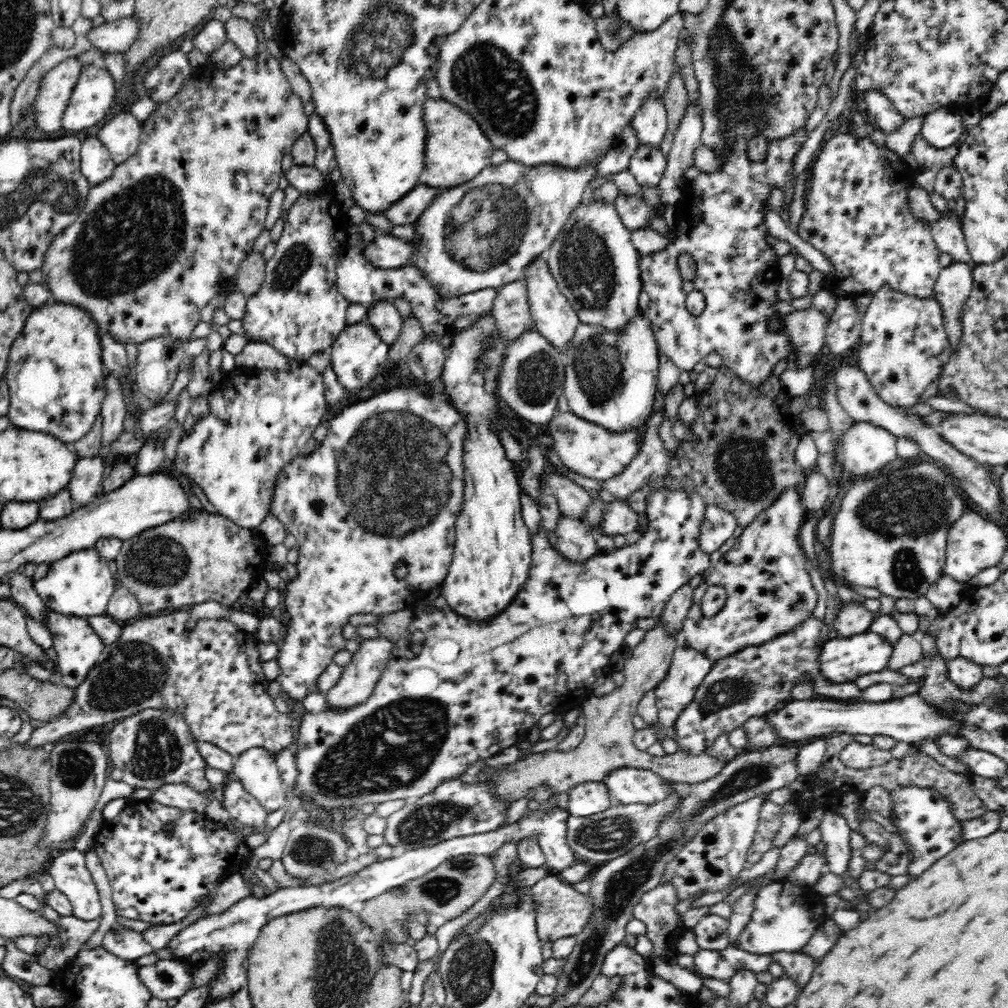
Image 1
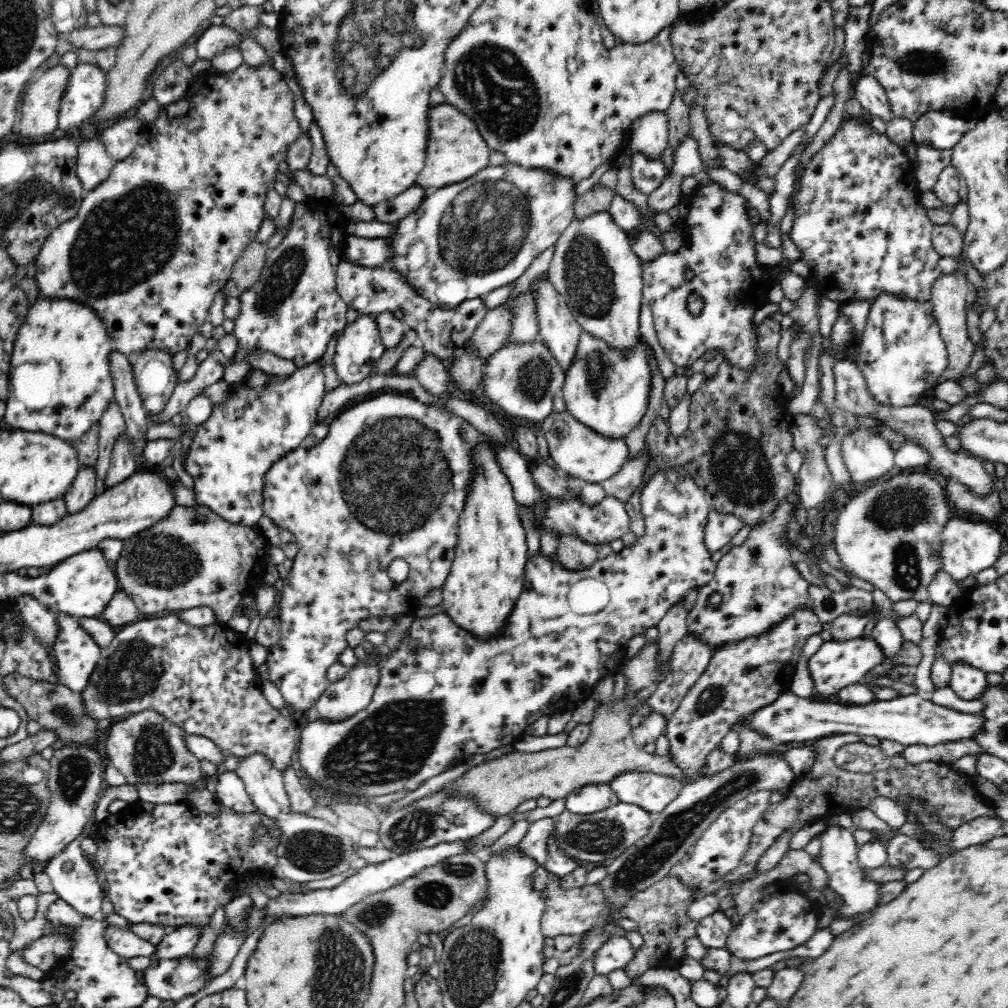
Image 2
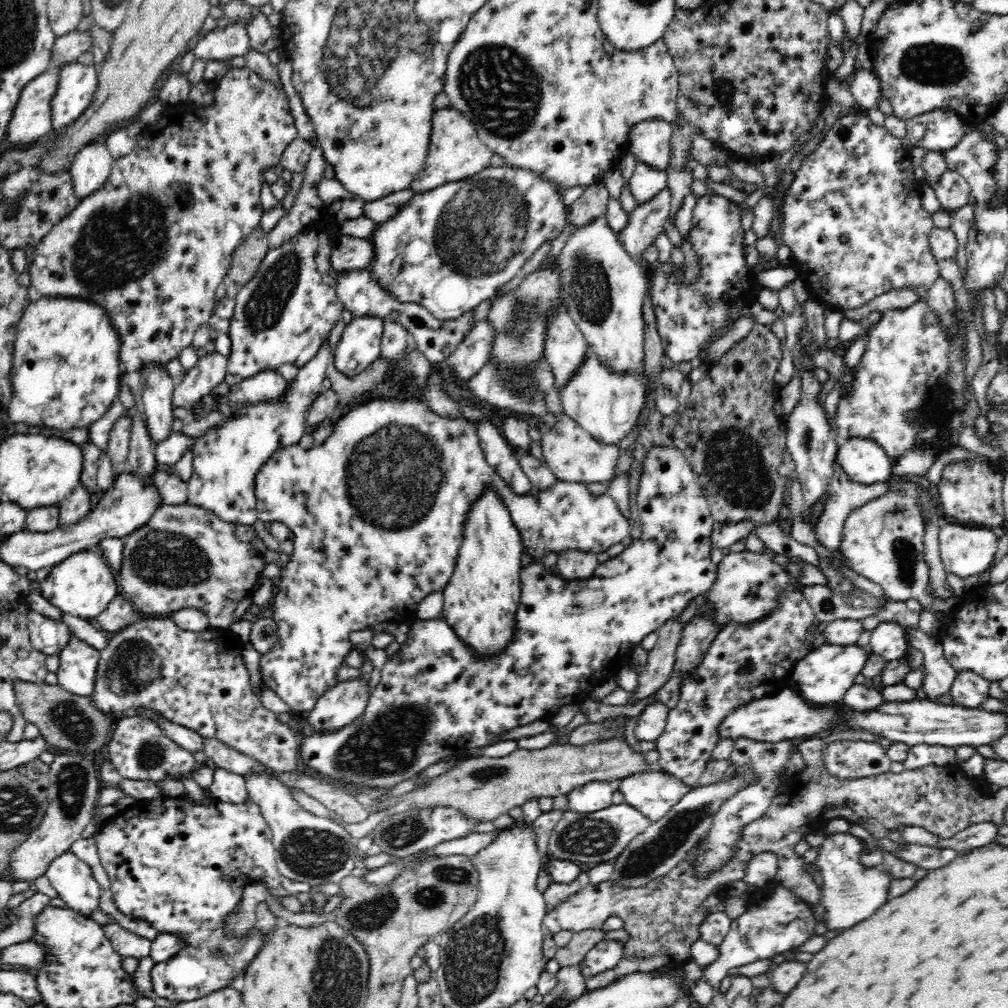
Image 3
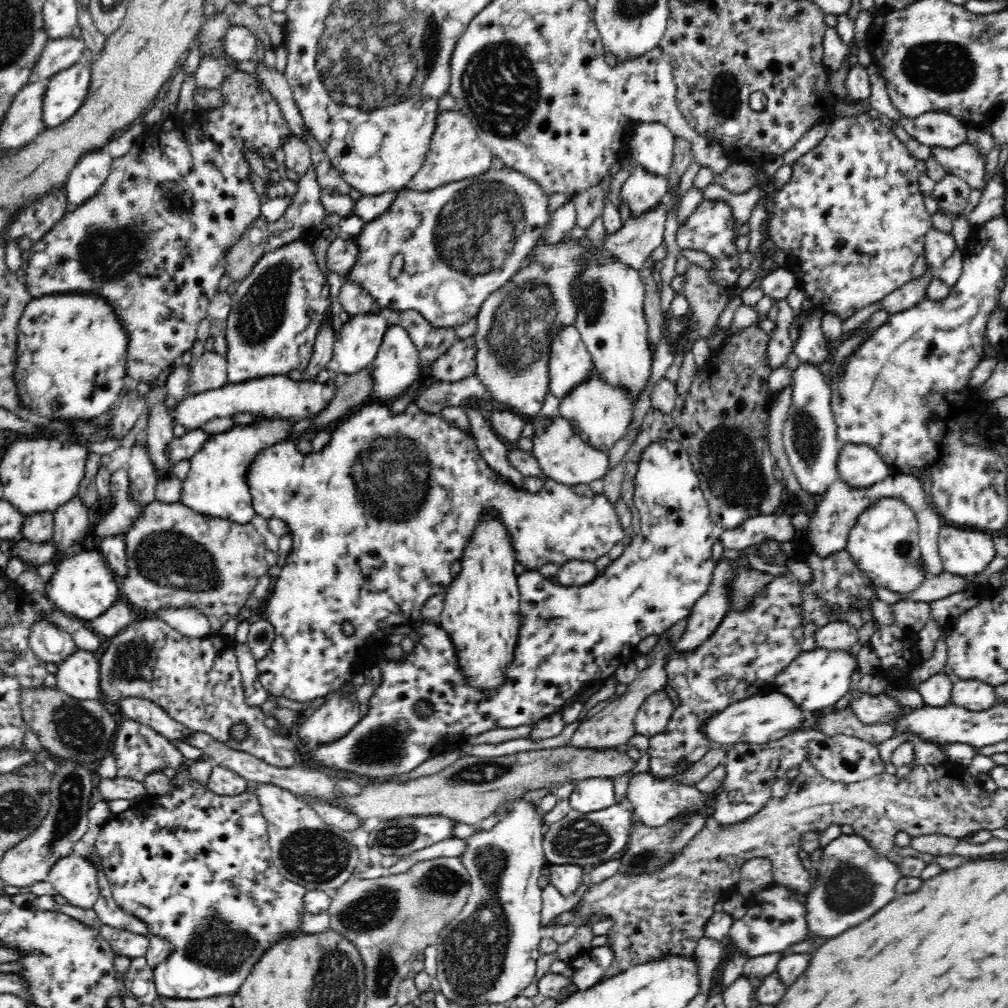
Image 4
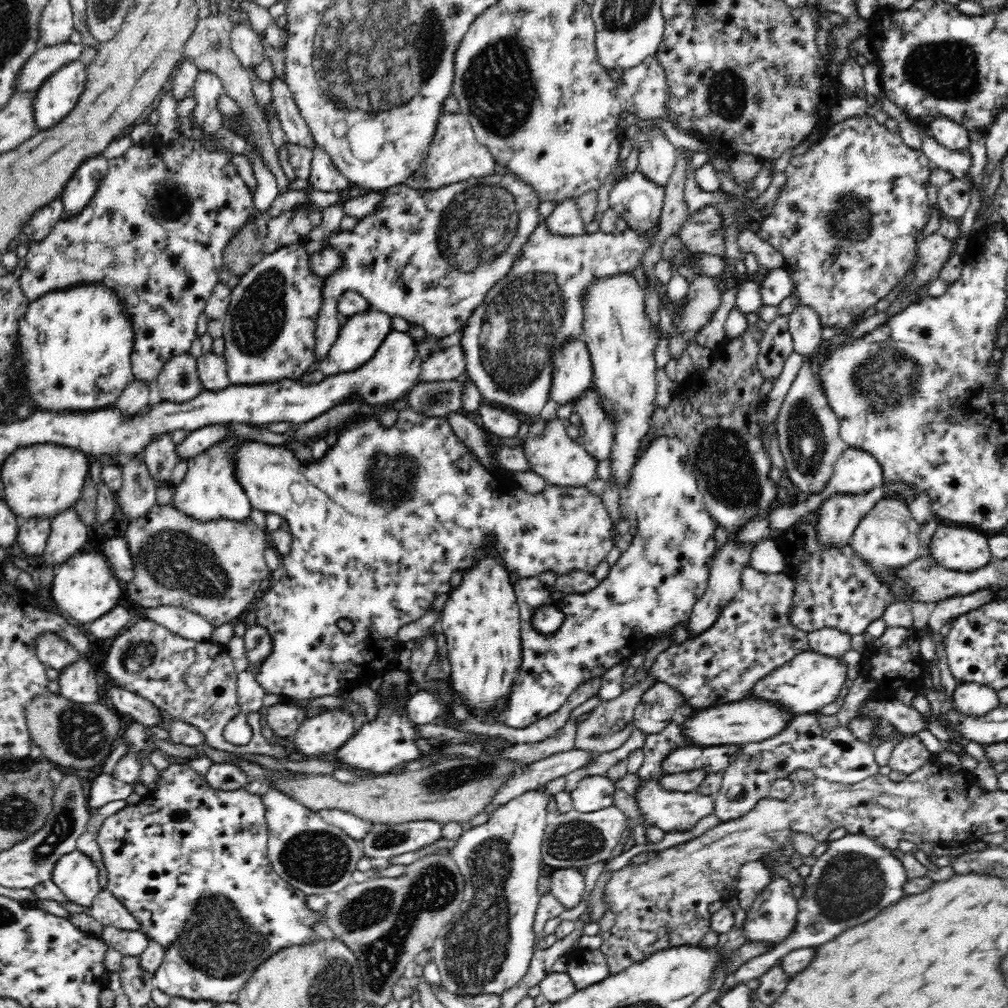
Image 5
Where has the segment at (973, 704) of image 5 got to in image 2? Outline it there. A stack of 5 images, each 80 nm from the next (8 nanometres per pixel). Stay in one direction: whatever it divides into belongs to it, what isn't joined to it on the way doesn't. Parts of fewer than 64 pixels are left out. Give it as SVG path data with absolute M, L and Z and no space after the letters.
M952 664L952 676L949 687L962 700L982 700L983 692L988 688L986 673L968 664Z

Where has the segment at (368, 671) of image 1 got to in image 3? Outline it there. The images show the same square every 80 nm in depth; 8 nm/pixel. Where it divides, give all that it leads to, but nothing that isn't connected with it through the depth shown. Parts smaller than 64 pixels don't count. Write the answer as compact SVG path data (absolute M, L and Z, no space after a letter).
M368 677L338 682L309 710L307 726L312 733L329 733L351 725L364 714L368 698Z

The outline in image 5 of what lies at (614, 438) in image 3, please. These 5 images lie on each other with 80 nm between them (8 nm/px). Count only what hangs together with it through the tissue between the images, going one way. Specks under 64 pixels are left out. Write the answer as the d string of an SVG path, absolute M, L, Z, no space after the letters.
M591 388L575 403L557 406L556 419L564 421L572 414L584 430L583 438L578 440L580 446L598 462L608 459L614 441L614 423L604 415L598 393Z

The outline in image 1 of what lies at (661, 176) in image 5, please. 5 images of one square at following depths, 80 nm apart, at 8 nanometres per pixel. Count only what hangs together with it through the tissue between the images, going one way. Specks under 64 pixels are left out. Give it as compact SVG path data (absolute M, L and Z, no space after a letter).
M650 98L644 108L640 109L631 120L638 146L666 147L667 112L663 102Z

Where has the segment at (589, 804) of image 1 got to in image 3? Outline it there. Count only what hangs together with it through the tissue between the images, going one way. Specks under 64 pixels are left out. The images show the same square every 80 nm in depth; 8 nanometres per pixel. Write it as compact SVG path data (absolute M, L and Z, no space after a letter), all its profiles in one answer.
M607 781L588 782L585 786L572 790L568 794L570 811L589 814L613 806L612 798L615 792L615 783Z

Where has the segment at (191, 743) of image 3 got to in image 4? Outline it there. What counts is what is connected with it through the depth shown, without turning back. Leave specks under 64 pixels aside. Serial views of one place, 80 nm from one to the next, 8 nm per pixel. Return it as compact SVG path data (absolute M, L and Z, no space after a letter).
M126 696L120 698L117 704L129 719L150 726L167 739L182 740L188 734L187 726L177 723L164 709L148 699Z

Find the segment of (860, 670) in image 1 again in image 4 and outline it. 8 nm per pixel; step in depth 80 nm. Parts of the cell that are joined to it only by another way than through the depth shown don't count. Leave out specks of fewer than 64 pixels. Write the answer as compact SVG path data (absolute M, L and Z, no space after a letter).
M815 648L811 651L802 651L782 672L770 680L772 685L770 693L786 695L808 716L828 711L842 696L850 694L852 688L850 680L856 670L856 662L849 650L830 651Z

